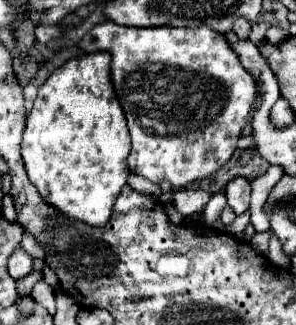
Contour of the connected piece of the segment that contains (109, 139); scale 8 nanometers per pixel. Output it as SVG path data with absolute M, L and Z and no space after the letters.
M92 52L76 56L56 68L50 78L38 88L38 96L28 114L22 138L22 156L26 172L30 182L42 194L42 198L58 210L66 212L70 218L88 222L90 226L102 226L108 222L114 198L120 194L130 174L126 166L126 156L130 152L130 132L126 128L122 106L114 94L110 78L110 60L112 58L108 52Z

